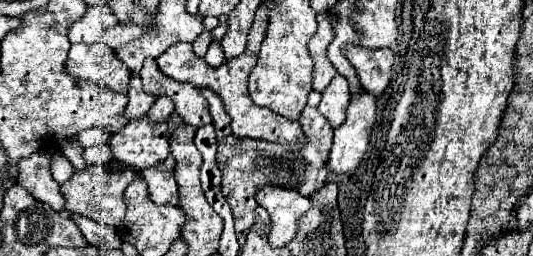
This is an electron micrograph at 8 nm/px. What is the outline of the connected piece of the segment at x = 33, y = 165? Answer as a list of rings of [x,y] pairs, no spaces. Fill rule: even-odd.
[[[41,150],[19,162],[17,184],[23,186],[35,200],[49,204],[53,210],[63,210],[65,198],[61,198],[59,184],[49,174],[49,158],[53,150]]]

